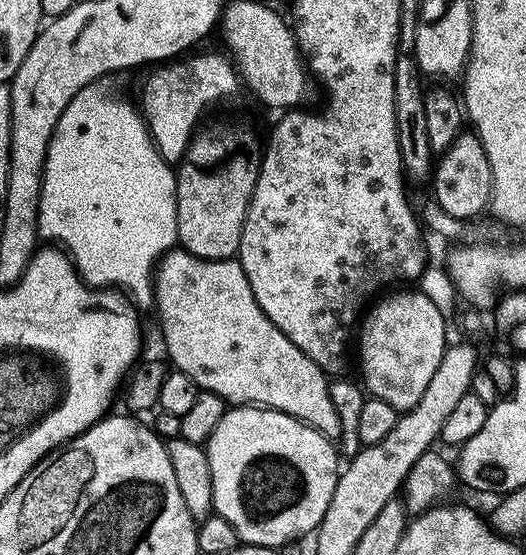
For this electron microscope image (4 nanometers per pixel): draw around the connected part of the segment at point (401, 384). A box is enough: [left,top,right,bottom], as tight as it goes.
[358,290,449,414]

